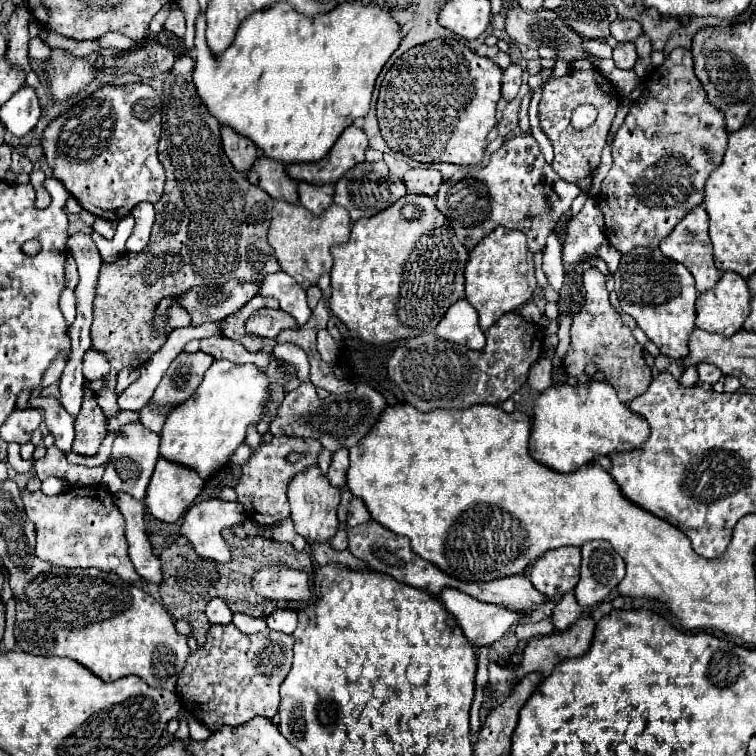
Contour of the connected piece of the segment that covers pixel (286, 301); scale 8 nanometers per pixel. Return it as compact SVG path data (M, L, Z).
M283 271L267 275L263 279L259 295L275 297L279 301L279 307L295 319L297 327L303 327L311 317L311 309L305 299L305 289L295 279L291 279L291 275L285 275Z

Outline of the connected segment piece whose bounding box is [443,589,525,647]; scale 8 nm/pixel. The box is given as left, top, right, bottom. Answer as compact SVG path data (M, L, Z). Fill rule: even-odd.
M445 589L443 603L447 611L455 615L465 637L477 647L501 639L511 625L525 617L521 611L511 611L509 607L499 607L493 603L481 603L457 589Z

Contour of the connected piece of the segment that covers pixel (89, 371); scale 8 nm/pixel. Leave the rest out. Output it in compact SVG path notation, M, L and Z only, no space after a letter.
M89 349L83 357L83 373L85 373L85 379L93 381L93 379L103 379L103 375L109 371L109 363L105 359L103 353L95 351L95 349Z

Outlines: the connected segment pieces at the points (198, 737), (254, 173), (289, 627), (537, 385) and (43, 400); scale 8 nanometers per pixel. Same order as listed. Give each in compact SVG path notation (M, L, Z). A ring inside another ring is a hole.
M183 711L183 715L185 715L187 721L189 721L189 729L191 729L191 739L193 739L193 741L205 741L205 739L209 739L211 731L209 731L205 725L201 725L197 719L193 719L187 711Z
M259 155L253 163L253 167L249 169L247 177L249 177L249 183L267 191L273 199L283 199L283 201L289 201L289 203L299 201L297 181L293 181L285 173L285 165L281 161Z
M275 609L267 617L267 627L281 633L293 633L295 625L297 625L297 611L293 609Z
M541 357L537 359L537 363L533 363L531 371L529 371L529 387L537 393L545 391L547 387L551 387L551 359L549 357Z
M37 397L29 401L29 407L39 407L45 409L45 425L47 429L53 433L55 437L55 445L63 451L63 453L71 453L71 445L75 439L75 417L69 415L59 399L55 397Z

